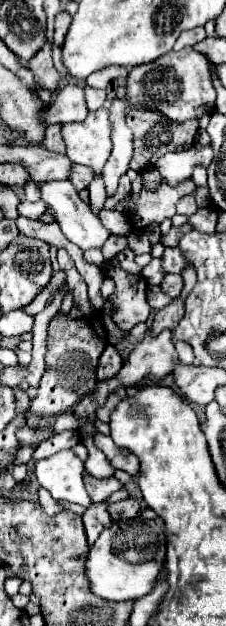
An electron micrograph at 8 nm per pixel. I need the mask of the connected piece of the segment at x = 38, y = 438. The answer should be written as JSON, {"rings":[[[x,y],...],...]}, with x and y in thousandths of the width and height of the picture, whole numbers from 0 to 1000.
{"rings":[[[97,684],[88,690],[80,690],[80,700],[88,700],[88,706],[97,709],[177,709],[186,703],[204,703],[204,700],[221,700],[239,690],[230,690],[230,684],[212,684],[212,687],[142,687],[142,684]]]}

